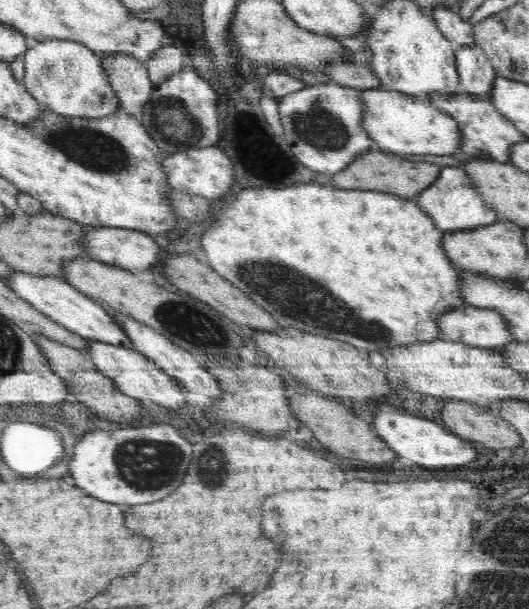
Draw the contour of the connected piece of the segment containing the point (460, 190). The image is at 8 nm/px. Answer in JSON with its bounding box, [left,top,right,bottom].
[417,167,498,233]

